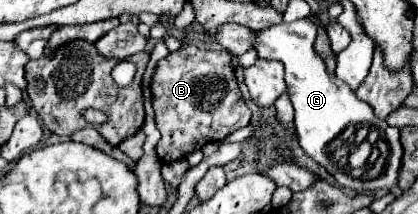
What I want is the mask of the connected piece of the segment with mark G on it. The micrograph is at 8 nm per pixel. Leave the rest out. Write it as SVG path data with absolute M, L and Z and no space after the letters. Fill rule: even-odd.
M300 19L294 23L278 23L268 29L256 31L254 33L254 51L258 53L260 59L278 59L284 63L286 71L286 87L288 87L288 97L294 107L294 127L298 133L298 143L302 151L312 157L318 165L322 165L342 187L348 187L352 191L376 191L376 189L390 189L394 195L400 195L396 185L398 169L400 169L400 159L402 159L402 145L400 145L400 131L390 127L386 121L378 121L374 117L374 111L370 105L364 101L358 101L354 97L352 89L340 81L338 77L330 77L326 71L326 65L322 57L314 49L316 41L316 29L310 19ZM352 123L372 123L382 131L382 139L390 145L390 157L388 157L388 169L376 181L362 181L362 179L352 179L346 175L338 165L330 163L330 151L328 145Z

